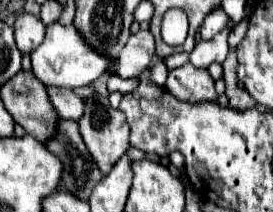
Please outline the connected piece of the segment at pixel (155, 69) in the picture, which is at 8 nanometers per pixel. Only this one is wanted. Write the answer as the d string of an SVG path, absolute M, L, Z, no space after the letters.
M161 61L151 67L151 76L150 80L152 83L164 86L164 83L166 82L168 75L168 67L166 67L166 63L164 61Z

